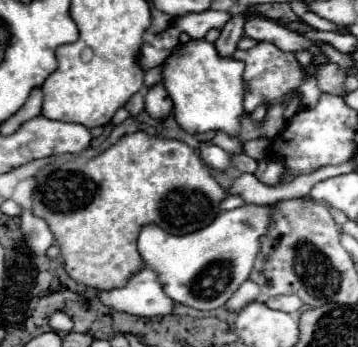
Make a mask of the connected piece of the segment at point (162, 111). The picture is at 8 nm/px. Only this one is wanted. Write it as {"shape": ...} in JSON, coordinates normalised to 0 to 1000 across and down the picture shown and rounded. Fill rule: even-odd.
{"shape":[[[450,239],[416,251],[416,262],[405,274],[405,320],[433,343],[461,343],[478,331],[483,297]]]}

